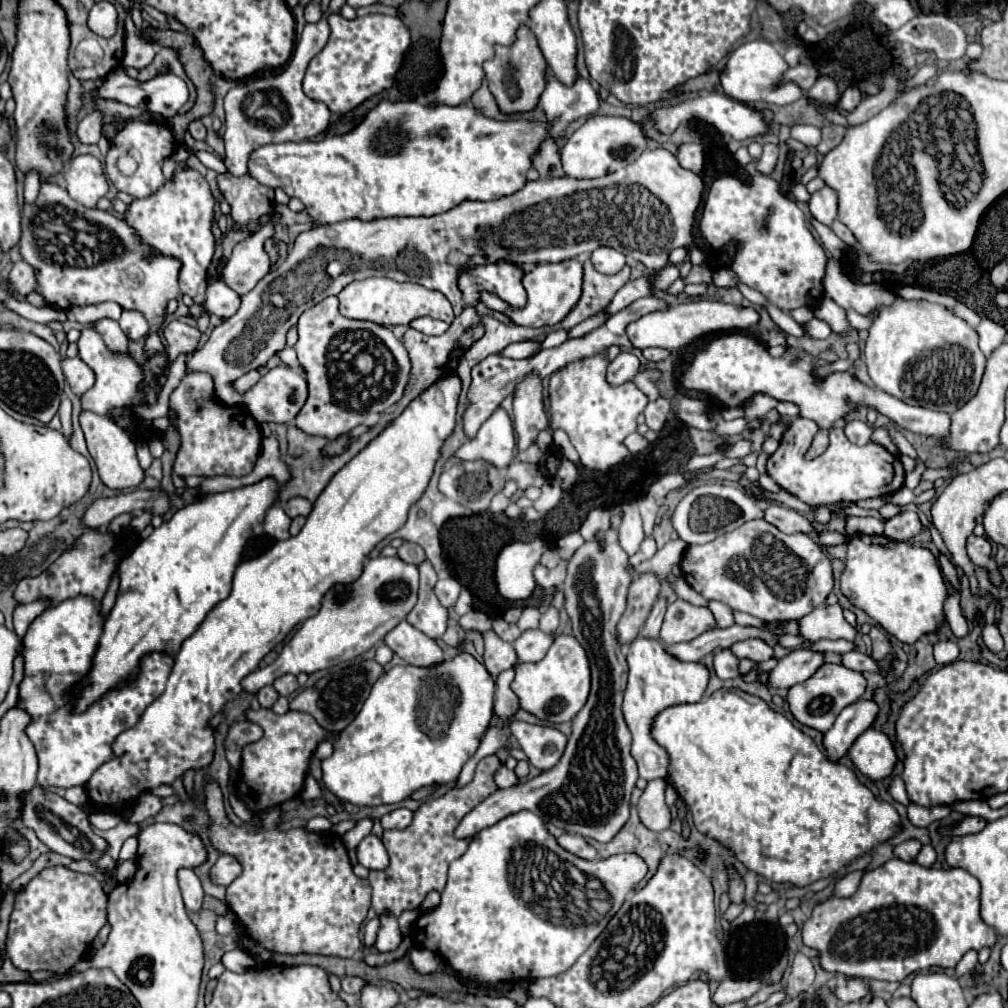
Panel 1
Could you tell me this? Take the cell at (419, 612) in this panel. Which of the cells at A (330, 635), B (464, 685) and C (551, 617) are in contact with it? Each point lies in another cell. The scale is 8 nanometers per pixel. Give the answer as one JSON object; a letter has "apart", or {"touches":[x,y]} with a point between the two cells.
{"A":{"touches":[417,592]},"B":"apart","C":"apart"}

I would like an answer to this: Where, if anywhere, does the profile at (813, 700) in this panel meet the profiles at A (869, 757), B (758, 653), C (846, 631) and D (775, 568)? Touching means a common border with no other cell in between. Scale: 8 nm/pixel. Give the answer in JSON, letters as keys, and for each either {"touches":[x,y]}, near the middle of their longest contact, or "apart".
{"A":"apart","B":"apart","C":"apart","D":"apart"}

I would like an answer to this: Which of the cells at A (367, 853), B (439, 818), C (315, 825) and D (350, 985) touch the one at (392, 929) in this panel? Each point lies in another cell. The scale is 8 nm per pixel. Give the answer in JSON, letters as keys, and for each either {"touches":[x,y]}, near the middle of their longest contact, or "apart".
{"A":"apart","B":{"touches":[390,913]},"C":"apart","D":"apart"}

